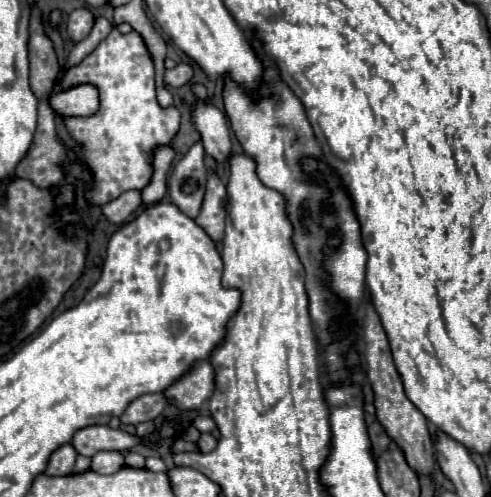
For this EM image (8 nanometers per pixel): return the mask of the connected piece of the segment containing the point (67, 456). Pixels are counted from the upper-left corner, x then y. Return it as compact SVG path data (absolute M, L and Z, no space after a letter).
M64 445L64 447L56 449L48 461L46 475L70 475L74 469L76 457L78 457L78 453L74 451L72 445Z

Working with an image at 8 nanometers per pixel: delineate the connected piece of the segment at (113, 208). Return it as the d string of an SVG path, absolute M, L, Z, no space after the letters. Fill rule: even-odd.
M126 191L124 195L120 195L120 199L106 203L102 207L102 213L110 223L118 225L118 223L124 223L140 205L142 205L140 203L140 191Z

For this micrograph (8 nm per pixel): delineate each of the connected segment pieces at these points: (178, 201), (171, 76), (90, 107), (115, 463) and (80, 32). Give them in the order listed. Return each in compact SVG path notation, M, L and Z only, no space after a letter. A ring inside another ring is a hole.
M196 143L176 163L168 181L168 191L170 191L172 203L188 217L194 219L202 207L204 189L206 189L204 147L202 143Z
M180 63L174 69L164 71L164 81L166 81L166 85L172 85L172 87L180 87L184 83L190 83L190 79L192 79L192 67L186 63Z
M76 85L50 97L50 105L60 115L92 115L98 111L98 91L92 85Z
M98 451L92 457L90 469L96 471L96 473L102 473L102 475L110 475L110 473L116 473L122 465L124 465L124 455L122 453L116 453L116 451Z
M74 9L70 15L68 15L68 21L66 21L66 31L68 31L68 37L78 43L82 41L90 29L94 25L94 15L88 11L88 9Z

